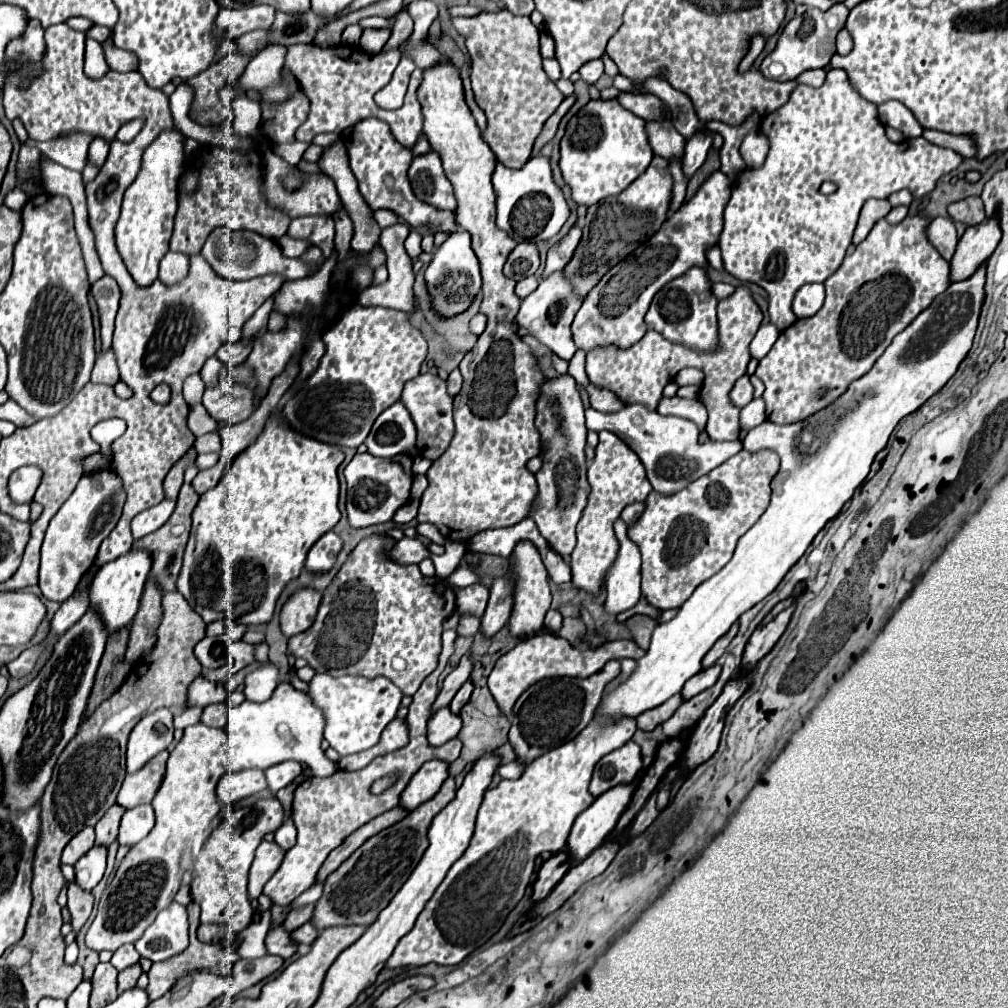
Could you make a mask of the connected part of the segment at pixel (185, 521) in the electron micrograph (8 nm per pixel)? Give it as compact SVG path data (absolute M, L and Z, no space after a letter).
M183 484L181 492L179 492L179 498L177 498L177 508L171 514L171 518L159 530L151 532L149 536L145 536L145 538L141 538L141 540L137 540L133 544L133 546L141 546L143 550L153 554L153 568L151 568L149 576L153 576L159 582L159 588L163 592L175 590L175 582L177 582L177 576L179 576L179 570L181 570L183 552L185 552L185 546L187 546L189 530L191 530L191 512L195 510L197 502L199 502L199 494L193 490L193 486L191 484Z

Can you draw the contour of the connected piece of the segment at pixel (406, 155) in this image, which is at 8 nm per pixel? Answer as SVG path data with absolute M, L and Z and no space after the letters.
M367 118L367 120L355 124L351 130L347 130L343 134L343 140L345 140L347 154L349 154L351 172L355 174L355 178L359 182L359 192L371 210L383 210L383 208L391 210L397 216L401 216L409 226L413 226L413 228L427 226L433 234L437 234L437 232L453 234L457 230L453 212L429 206L413 194L409 178L407 178L407 166L411 166L413 152L407 150L405 146L399 146L399 142L395 142L395 138L391 138L389 126L385 122L381 122L377 118Z

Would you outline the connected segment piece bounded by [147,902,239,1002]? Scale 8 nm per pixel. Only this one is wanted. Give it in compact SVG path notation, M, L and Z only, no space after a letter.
M191 902L187 906L187 914L189 914L189 938L191 938L191 944L185 952L181 952L179 956L171 958L171 960L165 960L165 962L157 962L151 966L149 970L149 986L147 986L147 996L149 996L149 1002L161 998L163 994L167 994L175 982L191 972L201 972L201 970L207 970L207 972L213 972L213 974L231 974L233 970L233 964L239 960L239 954L233 952L231 949L237 949L236 943L232 943L227 939L223 939L218 943L203 943L197 940L195 936L195 930L199 926L199 906L195 902Z

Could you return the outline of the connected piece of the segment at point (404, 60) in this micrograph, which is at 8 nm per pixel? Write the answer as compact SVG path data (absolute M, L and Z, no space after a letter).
M401 42L401 46L399 46L399 48L403 48L403 54L401 54L401 62L399 62L399 66L397 66L391 82L383 90L379 90L375 94L375 102L377 102L379 108L395 110L403 105L409 76L415 70L415 62L405 54L405 44L407 42Z

